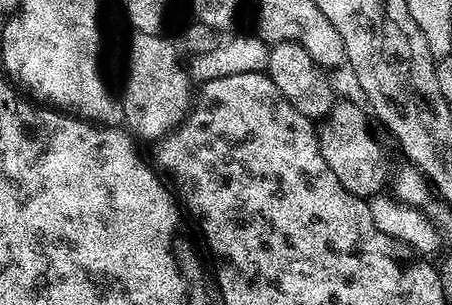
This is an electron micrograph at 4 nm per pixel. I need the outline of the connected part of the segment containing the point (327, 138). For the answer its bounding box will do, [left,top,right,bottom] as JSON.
[319,101,391,200]

